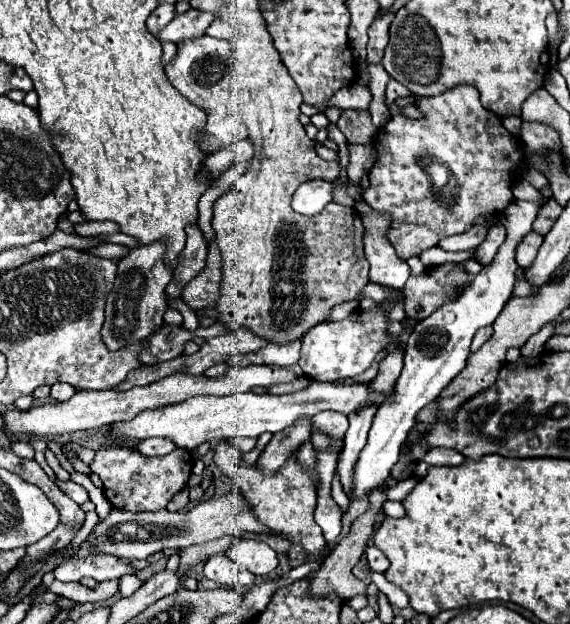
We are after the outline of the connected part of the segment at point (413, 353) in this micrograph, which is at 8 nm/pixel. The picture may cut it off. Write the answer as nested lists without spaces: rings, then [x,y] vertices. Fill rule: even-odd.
[[[521,200],[509,204],[509,208],[505,208],[501,214],[501,222],[507,230],[507,240],[499,248],[495,260],[489,266],[483,266],[483,270],[473,278],[473,284],[469,284],[469,288],[465,288],[455,300],[445,302],[413,328],[405,348],[405,366],[395,384],[393,396],[389,396],[389,402],[381,404],[369,430],[369,440],[361,450],[361,456],[357,458],[357,466],[353,466],[353,492],[349,492],[349,500],[359,500],[387,484],[391,470],[399,460],[399,448],[415,426],[415,414],[425,404],[435,400],[443,392],[443,388],[465,368],[473,334],[479,328],[493,324],[505,302],[511,298],[511,290],[519,272],[519,266],[515,262],[515,246],[525,234],[531,232],[531,224],[537,216],[539,206],[541,204],[537,202]]]

